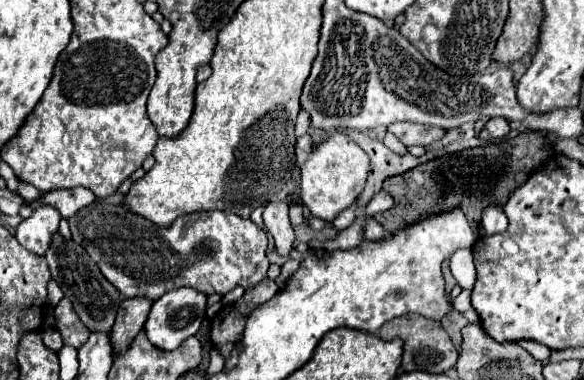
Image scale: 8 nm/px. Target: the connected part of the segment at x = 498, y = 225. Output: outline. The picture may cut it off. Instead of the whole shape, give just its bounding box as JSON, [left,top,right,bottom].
[481,207,507,235]

